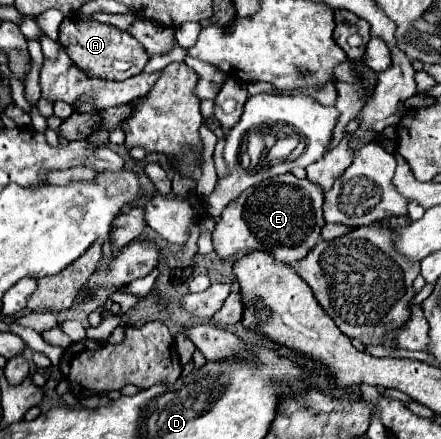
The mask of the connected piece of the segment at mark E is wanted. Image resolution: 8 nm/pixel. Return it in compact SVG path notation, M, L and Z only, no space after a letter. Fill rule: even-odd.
M280 174L264 180L260 186L244 190L232 200L216 224L212 234L214 248L220 258L250 250L266 250L284 264L294 264L306 256L320 238L322 218L322 192L310 180L298 180L292 174Z

